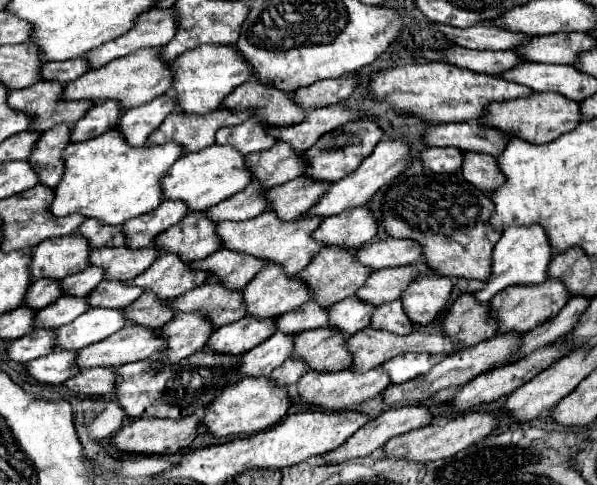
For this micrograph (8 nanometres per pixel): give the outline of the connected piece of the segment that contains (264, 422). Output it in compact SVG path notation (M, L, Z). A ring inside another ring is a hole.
M243 377L231 385L227 385L221 395L207 407L205 417L201 419L201 425L207 427L209 433L215 437L227 437L227 435L251 435L261 429L273 427L277 421L281 421L291 407L291 397L287 393L287 387L275 385L269 377Z

